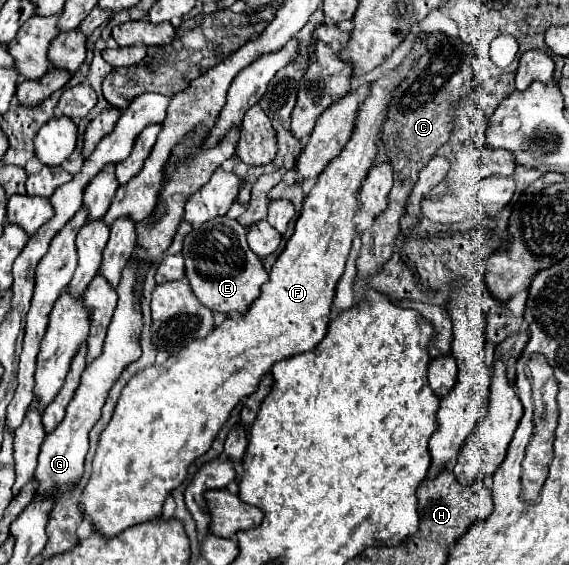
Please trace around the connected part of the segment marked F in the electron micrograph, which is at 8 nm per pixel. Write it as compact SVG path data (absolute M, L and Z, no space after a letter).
M415 37L411 45L411 53L405 57L403 65L395 69L387 79L377 79L371 83L371 95L365 99L365 103L359 109L351 141L345 145L341 155L335 157L331 165L327 165L325 171L319 175L317 185L311 189L311 193L307 195L303 203L301 215L295 223L295 233L287 241L283 253L277 257L269 273L269 281L261 287L261 295L251 303L247 313L227 317L205 339L191 341L179 353L171 355L163 365L153 365L149 369L143 369L121 391L113 419L109 421L107 429L101 433L97 453L93 459L93 473L81 499L81 509L85 511L85 515L93 519L95 529L101 531L105 537L113 537L125 531L127 527L155 519L161 513L165 497L187 479L189 465L197 457L209 451L215 435L219 433L223 423L229 419L229 413L233 411L233 407L243 397L251 395L257 389L259 379L277 361L297 353L311 351L325 337L335 287L345 271L345 261L351 251L353 239L357 235L353 225L353 215L357 211L355 193L359 191L377 155L375 137L381 129L381 119L387 109L387 101L389 101L387 93L389 89L395 89L403 81L403 77L411 73L415 59L423 55L425 51L427 49L421 43L421 37Z

